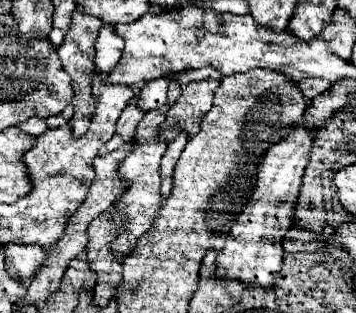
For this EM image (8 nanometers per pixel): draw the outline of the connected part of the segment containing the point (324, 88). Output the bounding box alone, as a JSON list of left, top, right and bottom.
[296,79,332,99]

